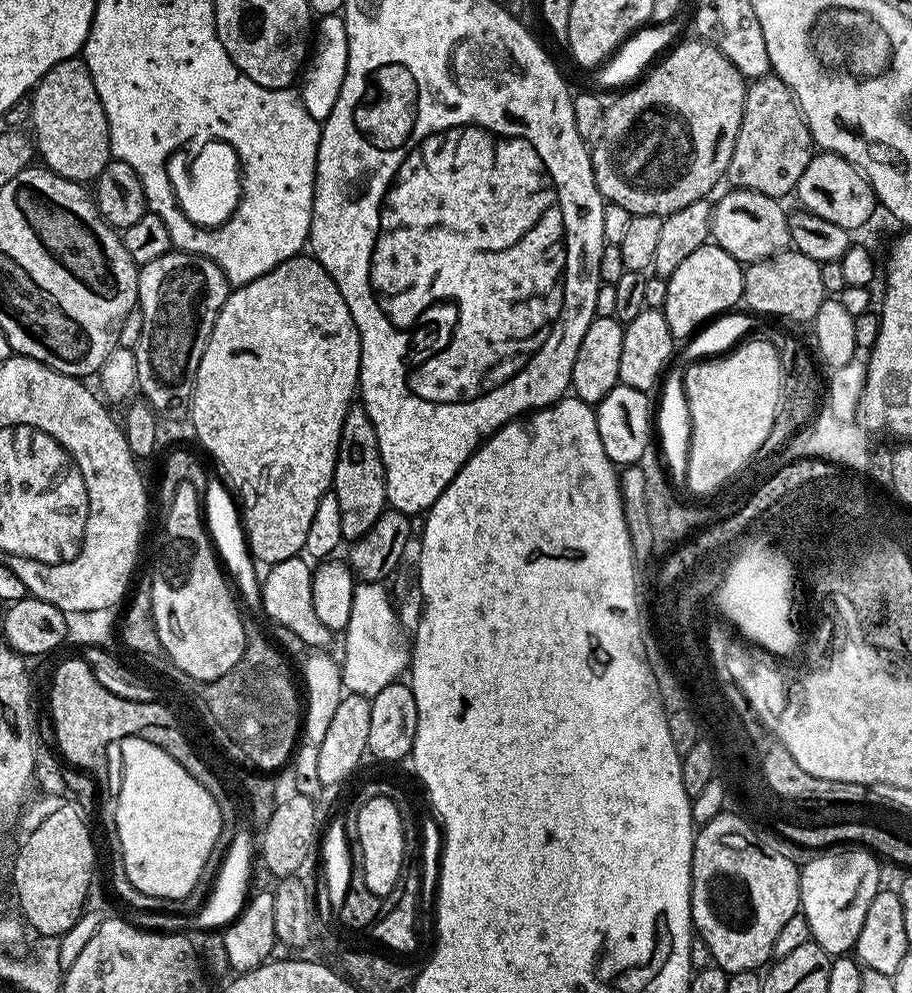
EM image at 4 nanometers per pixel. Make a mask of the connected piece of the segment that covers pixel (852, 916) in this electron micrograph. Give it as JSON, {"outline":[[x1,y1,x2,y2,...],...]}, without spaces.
{"outline":[[848,850,813,855,816,857,800,868,799,911,810,926,814,943,822,946,822,950,826,950,833,958,851,953,855,949,862,922,866,922,866,910,870,910,870,902,882,888,881,861,871,851,844,851]]}

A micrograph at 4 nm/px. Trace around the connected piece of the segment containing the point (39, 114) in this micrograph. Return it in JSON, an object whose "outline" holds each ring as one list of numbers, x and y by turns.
{"outline":[[83,59,58,62,36,83,30,95,33,104,30,136,39,159,40,156,44,159,43,167,79,184,95,181,113,154,106,110,102,110,102,98,94,90,94,78]]}

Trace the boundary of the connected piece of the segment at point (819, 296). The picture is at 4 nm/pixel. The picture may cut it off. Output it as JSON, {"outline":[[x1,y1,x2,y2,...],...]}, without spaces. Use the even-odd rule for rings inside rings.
{"outline":[[785,250,765,260,759,260,744,268,744,294,742,304,749,313,761,312,764,316,785,316,788,320,804,320,810,322,818,314,818,306,826,299,822,286,821,264,814,258,806,258,806,254,795,250]]}

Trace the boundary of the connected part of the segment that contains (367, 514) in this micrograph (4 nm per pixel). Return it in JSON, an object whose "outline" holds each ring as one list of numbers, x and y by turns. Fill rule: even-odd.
{"outline":[[353,406,346,414,330,490,338,498,338,507,342,509,342,534,348,542,362,538,362,534,378,522,388,504,378,434,363,407]]}

